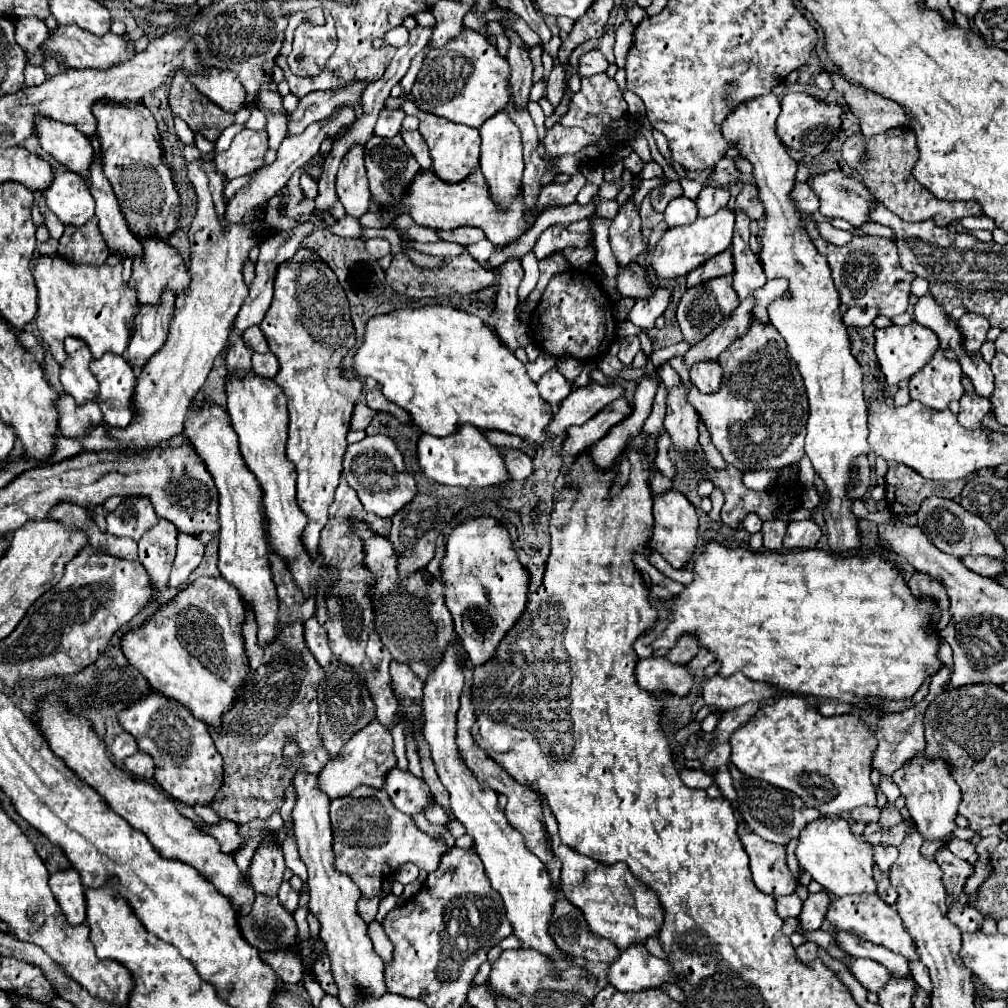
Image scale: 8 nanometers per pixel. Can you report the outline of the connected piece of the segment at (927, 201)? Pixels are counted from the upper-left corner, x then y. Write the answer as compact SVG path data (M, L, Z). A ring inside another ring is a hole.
M892 127L872 137L854 133L842 143L842 159L860 173L862 181L868 183L868 189L880 199L880 203L904 221L934 219L940 227L948 227L950 223L956 223L968 215L982 213L982 207L976 201L936 199L926 187L920 187L920 183L912 179L912 163L916 161L916 137L908 127Z

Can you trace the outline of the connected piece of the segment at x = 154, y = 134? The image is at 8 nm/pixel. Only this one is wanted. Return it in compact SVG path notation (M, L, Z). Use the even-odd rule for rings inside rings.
M140 101L94 103L92 113L96 115L96 135L104 153L102 167L114 187L130 231L142 235L156 233L162 239L168 239L180 221L180 195L174 189L168 167L162 163L160 135L152 113Z

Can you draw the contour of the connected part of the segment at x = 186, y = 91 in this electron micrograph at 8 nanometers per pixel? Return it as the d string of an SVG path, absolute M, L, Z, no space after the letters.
M186 75L174 79L170 83L170 109L176 117L186 121L186 125L194 131L206 137L208 141L216 141L216 129L222 133L228 125L234 123L234 113L224 111L216 103L212 103L206 95L196 91Z

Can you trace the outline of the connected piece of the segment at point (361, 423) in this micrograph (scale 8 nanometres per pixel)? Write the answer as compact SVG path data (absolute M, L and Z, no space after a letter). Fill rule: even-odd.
M358 401L356 403L356 409L354 409L354 415L352 415L352 431L360 431L360 429L366 429L368 423L376 417L378 411L372 411L364 401Z

